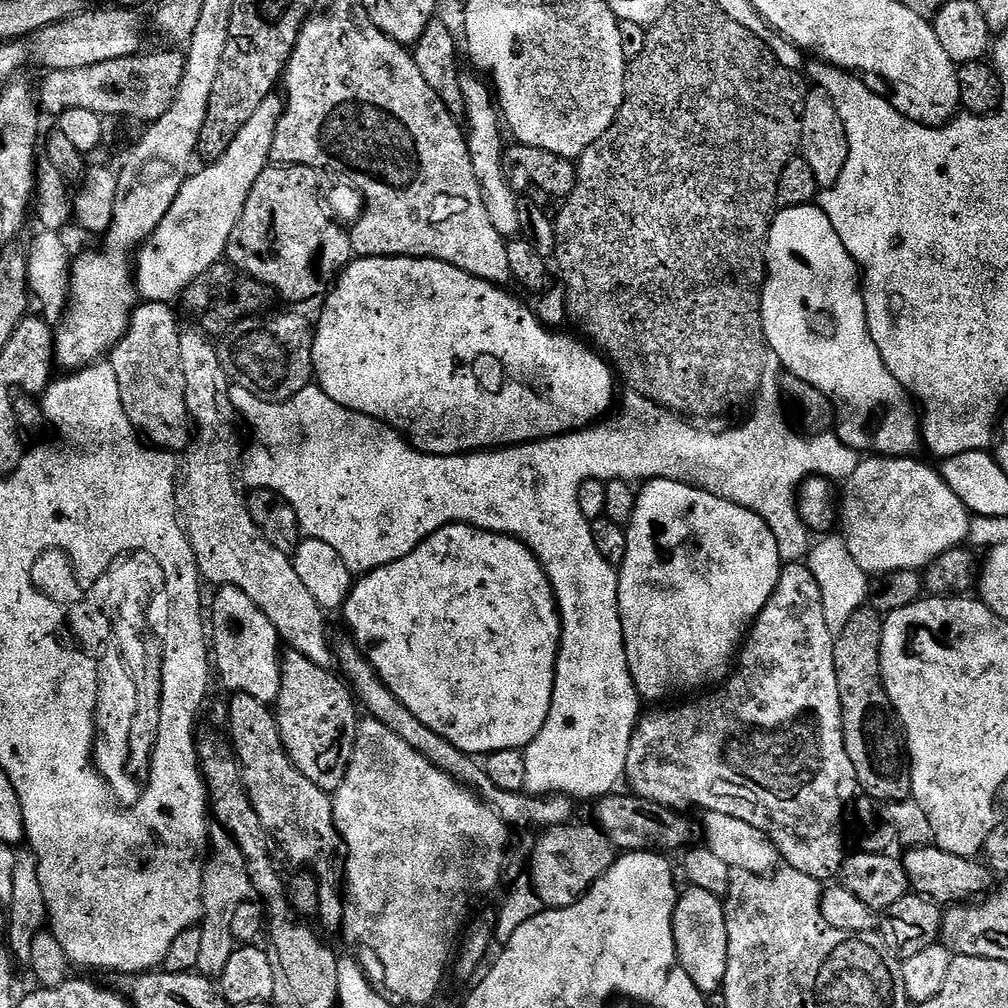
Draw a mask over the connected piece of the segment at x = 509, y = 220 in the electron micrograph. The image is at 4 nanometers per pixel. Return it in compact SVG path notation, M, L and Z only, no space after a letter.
M461 75L462 98L464 99L464 116L466 123L466 135L468 137L468 149L470 150L470 163L474 165L474 178L478 178L478 186L482 190L482 202L486 206L486 214L490 214L490 222L498 234L506 238L520 236L518 226L518 193L510 186L507 174L504 173L504 149L505 129L502 127L502 113L498 107L498 101L493 85L487 79L479 75Z

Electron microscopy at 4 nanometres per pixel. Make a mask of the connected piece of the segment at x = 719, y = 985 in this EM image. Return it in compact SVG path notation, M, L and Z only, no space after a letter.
M689 887L688 893L681 895L676 902L676 910L672 915L674 926L674 942L680 964L690 974L690 982L698 986L705 994L719 993L724 987L726 978L726 918L724 917L724 901L719 896L710 894L710 890Z

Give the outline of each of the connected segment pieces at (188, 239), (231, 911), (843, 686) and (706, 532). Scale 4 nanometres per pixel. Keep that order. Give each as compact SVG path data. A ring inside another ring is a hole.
M273 94L254 110L250 122L238 130L238 138L230 142L230 150L222 154L222 158L205 163L201 172L193 171L188 181L178 190L178 198L174 198L174 206L162 218L158 230L149 236L140 245L134 256L134 279L137 293L148 302L172 302L179 297L191 284L202 274L206 274L211 268L225 259L230 242L230 234L234 234L234 226L238 226L238 218L246 206L246 198L250 198L250 190L254 182L269 167L272 158L272 147L274 146L274 134L278 130L278 122L284 113L284 100L279 95Z
M213 823L208 830L208 843L210 845L210 855L207 857L204 866L204 910L202 913L202 925L204 929L200 932L200 949L196 952L196 964L199 975L209 978L218 978L222 970L226 970L226 962L230 962L230 954L235 952L238 943L231 933L234 914L237 913L238 906L251 901L254 896L252 879L248 873L248 863L234 838L225 830L220 823Z
M871 606L860 608L850 622L846 623L839 636L835 637L834 666L838 674L838 690L844 723L844 745L850 762L854 762L854 774L859 791L865 796L873 796L881 802L906 800L912 794L912 761L908 754L908 742L904 738L904 728L897 722L896 713L884 689L882 678L882 630L884 616Z
M655 479L647 481L637 491L636 505L634 506L634 518L630 518L630 522L626 526L628 533L628 541L626 542L626 558L618 566L618 575L620 577L620 585L618 586L618 606L620 607L620 617L622 618L622 634L624 635L624 645L626 646L626 662L630 666L630 674L632 675L632 681L636 687L636 692L639 694L641 701L648 702L648 700L664 700L660 702L668 702L671 696L680 696L683 692L696 692L701 690L712 690L717 686L724 683L734 671L734 665L738 659L738 649L743 645L752 624L758 618L758 614L766 606L766 602L770 602L770 598L776 593L776 587L778 586L778 578L780 577L780 569L782 567L782 561L780 559L780 551L778 550L778 542L774 538L774 534L770 530L770 526L766 526L766 522L758 515L757 512L752 512L749 508L743 508L738 506L734 502L729 500L723 500L718 498L714 494L705 492L704 489L696 487L694 484L683 484L677 480L662 480Z

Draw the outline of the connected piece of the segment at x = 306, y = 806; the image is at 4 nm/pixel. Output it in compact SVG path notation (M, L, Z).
M241 692L235 693L231 699L227 701L228 722L226 732L229 732L227 735L230 737L236 759L240 761L240 773L244 779L244 789L248 792L250 802L254 806L258 818L262 818L262 826L266 826L268 835L278 845L279 851L281 848L294 863L300 864L296 866L316 864L317 869L315 868L315 871L318 873L320 881L319 923L324 923L328 928L339 929L344 923L345 897L341 893L340 896L336 893L336 887L339 884L341 887L342 880L341 877L340 880L336 877L336 872L332 869L331 862L328 861L335 854L336 847L339 849L342 844L334 822L332 796L322 791L318 786L314 786L314 782L310 782L310 778L306 778L306 774L302 774L302 770L298 770L298 766L292 764L292 760L288 757L288 751L282 742L276 713L269 705L258 702L258 698L250 698L250 694L242 694Z

